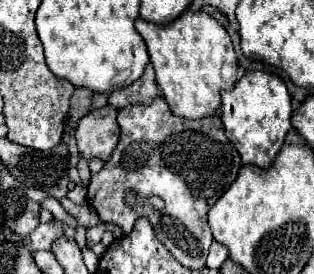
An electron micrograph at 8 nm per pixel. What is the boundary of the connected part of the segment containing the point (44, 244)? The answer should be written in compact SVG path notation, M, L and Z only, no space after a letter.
M64 221L40 223L30 235L32 251L50 251L52 243L64 235Z

